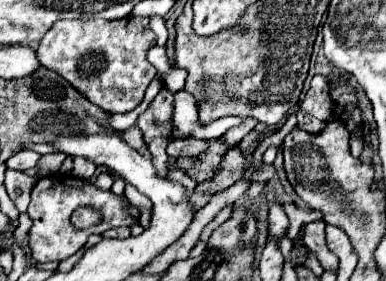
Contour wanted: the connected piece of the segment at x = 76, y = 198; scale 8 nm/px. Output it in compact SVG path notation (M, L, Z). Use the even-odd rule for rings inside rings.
M47 175L39 179L31 191L31 203L27 209L29 217L33 219L33 227L29 231L29 245L31 245L31 255L35 261L45 263L45 261L63 261L77 253L92 234L102 234L103 232L121 227L121 225L135 225L137 219L129 215L127 211L127 199L115 195L113 191L103 191L91 183L85 183L75 177L67 175ZM79 205L91 205L103 213L103 221L91 229L75 229L71 225L71 213Z

